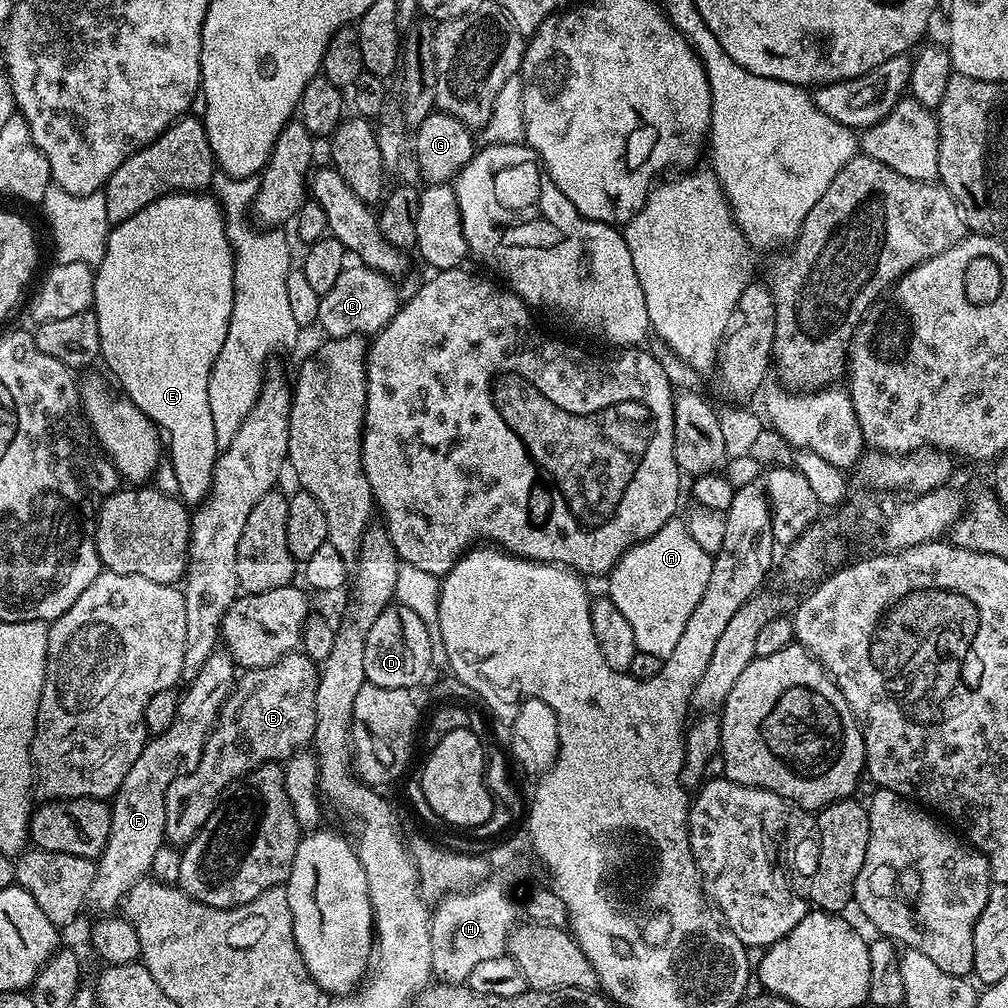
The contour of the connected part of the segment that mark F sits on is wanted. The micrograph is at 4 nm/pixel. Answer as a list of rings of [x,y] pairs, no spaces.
[[[217,650],[210,658],[206,658],[198,678],[191,680],[185,687],[188,689],[183,689],[174,722],[170,722],[169,728],[162,730],[162,734],[149,739],[142,754],[138,754],[134,766],[130,766],[126,778],[122,778],[122,786],[110,800],[110,838],[95,861],[96,873],[88,895],[88,904],[96,907],[97,913],[111,913],[115,909],[112,907],[115,904],[117,907],[126,893],[153,871],[152,863],[160,847],[166,844],[166,790],[170,782],[174,782],[174,778],[182,775],[185,769],[195,768],[204,743],[212,733],[221,708],[232,695],[237,679],[237,665],[227,651]]]

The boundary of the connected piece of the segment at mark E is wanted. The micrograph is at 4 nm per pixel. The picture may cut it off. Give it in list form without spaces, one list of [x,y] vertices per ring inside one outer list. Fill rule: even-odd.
[[[174,192],[171,196],[163,196],[150,202],[150,206],[138,210],[134,218],[126,218],[126,222],[115,225],[109,231],[106,254],[102,262],[95,265],[94,271],[96,281],[94,282],[92,308],[98,318],[100,360],[112,371],[111,379],[118,385],[119,391],[127,396],[130,402],[134,402],[134,406],[138,406],[138,410],[142,410],[146,418],[154,421],[166,437],[166,456],[174,470],[174,478],[178,478],[179,499],[188,506],[203,505],[204,499],[212,488],[216,458],[222,451],[214,438],[214,418],[210,415],[210,390],[208,389],[210,370],[214,366],[214,358],[218,358],[218,350],[222,350],[222,342],[226,342],[226,330],[230,326],[230,310],[234,306],[234,254],[232,244],[228,241],[224,212],[219,202],[216,201],[215,196],[199,192]]]

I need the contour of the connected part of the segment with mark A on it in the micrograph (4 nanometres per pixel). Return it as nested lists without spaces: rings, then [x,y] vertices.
[[[674,518],[645,540],[639,540],[631,548],[627,548],[620,561],[607,573],[608,580],[607,599],[622,610],[626,622],[630,622],[630,630],[634,630],[634,642],[638,652],[654,654],[661,658],[667,658],[678,646],[678,638],[682,638],[682,630],[686,630],[686,622],[690,622],[690,614],[694,614],[694,606],[702,599],[702,593],[706,590],[706,582],[710,582],[710,570],[712,569],[712,556],[694,538],[690,538],[690,530],[685,526],[683,519]]]

